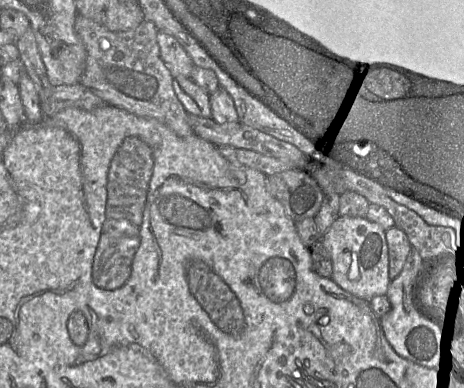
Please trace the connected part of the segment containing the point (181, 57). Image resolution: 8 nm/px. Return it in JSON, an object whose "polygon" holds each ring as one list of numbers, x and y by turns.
{"polygon":[[158,30,157,42,160,56,173,78,183,76,190,78,195,66,179,42,171,35]]}

